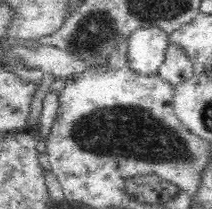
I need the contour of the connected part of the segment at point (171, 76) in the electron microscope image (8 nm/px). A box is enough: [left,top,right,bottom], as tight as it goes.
[158,43,194,86]

